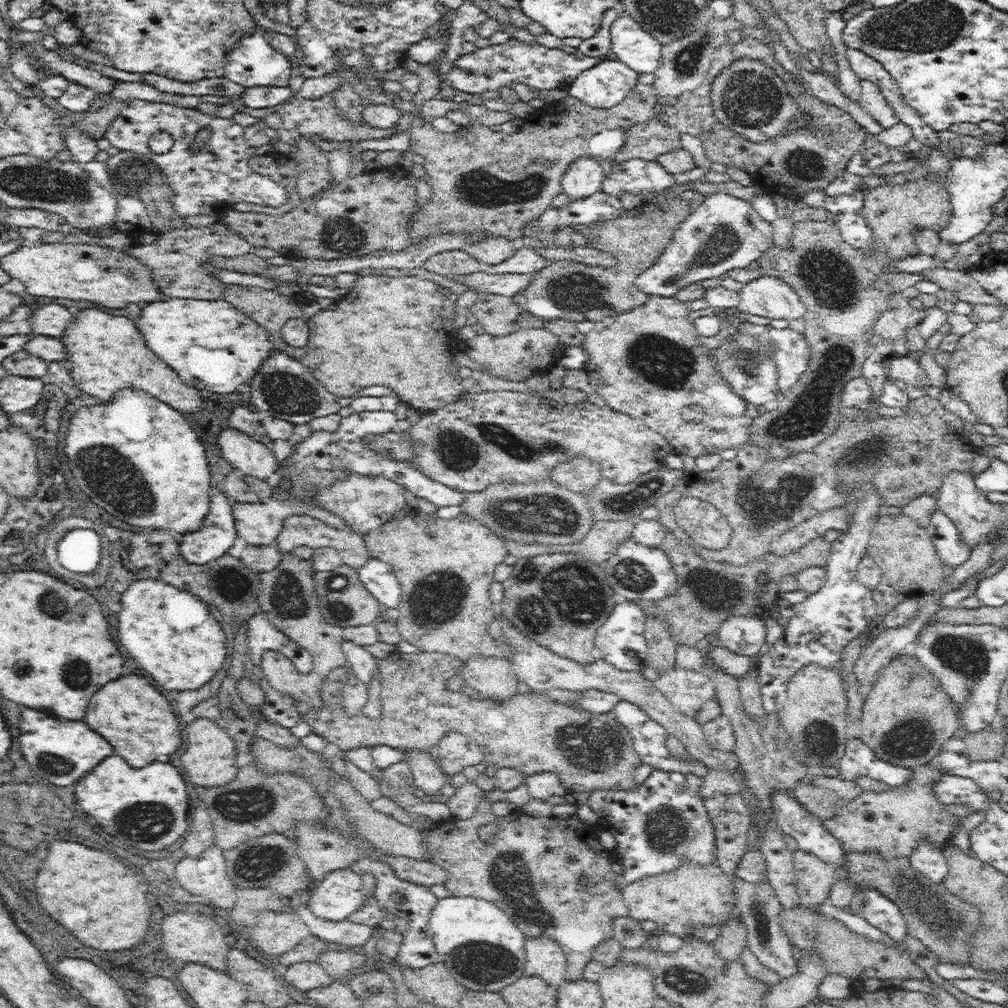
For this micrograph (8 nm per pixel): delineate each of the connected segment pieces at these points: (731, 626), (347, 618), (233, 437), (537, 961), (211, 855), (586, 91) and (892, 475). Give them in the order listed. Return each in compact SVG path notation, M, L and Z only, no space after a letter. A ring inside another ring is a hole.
M731 616L720 625L716 636L721 645L730 652L747 657L754 656L765 643L764 620L754 616Z
M342 563L335 569L324 572L312 572L313 606L318 607L318 613L324 621L333 627L358 626L358 624L374 623L382 614L377 610L377 600L368 592L364 583L359 579L358 571Z
M224 428L218 434L218 447L222 451L224 458L232 465L232 468L242 475L256 476L268 480L271 478L272 472L276 470L276 457L272 454L272 450L259 441L252 440L250 434L234 428Z
M528 936L525 940L525 974L538 975L559 986L568 961L562 947L551 936Z
M212 844L198 857L176 862L176 880L190 894L208 896L220 908L232 908L236 898L232 881L226 876L223 850Z
M610 56L581 72L568 90L592 108L610 108L620 104L638 83L635 70Z
M929 396L910 400L900 416L885 421L854 423L853 410L843 409L838 429L812 451L799 452L784 460L768 460L762 455L762 449L746 443L737 448L734 459L721 459L718 466L710 470L693 470L680 487L658 498L655 505L660 522L679 541L688 543L690 537L675 522L675 502L682 495L708 501L726 517L731 528L728 546L712 556L741 566L766 554L774 536L788 532L818 513L842 506L842 495L836 489L840 478L845 482L867 478L884 495L886 505L901 507L917 495L933 496L946 470L970 472L979 453L969 434L963 430L962 418L948 410L940 400Z

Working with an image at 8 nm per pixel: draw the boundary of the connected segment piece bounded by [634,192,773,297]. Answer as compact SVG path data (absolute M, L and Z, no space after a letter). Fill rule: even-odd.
M714 192L706 195L706 199L686 217L676 230L672 244L666 248L666 252L660 256L656 264L634 280L634 287L647 296L672 297L691 284L715 277L722 278L730 270L746 268L764 256L765 251L772 246L770 223L760 217L748 201L732 196L728 192Z

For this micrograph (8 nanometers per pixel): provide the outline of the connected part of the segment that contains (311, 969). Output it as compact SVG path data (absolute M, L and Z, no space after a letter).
M304 961L291 964L286 972L284 983L295 987L299 992L318 987L327 987L332 982L328 973L316 961Z

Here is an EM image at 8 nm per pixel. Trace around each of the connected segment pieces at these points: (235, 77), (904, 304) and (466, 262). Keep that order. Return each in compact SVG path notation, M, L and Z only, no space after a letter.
M258 27L258 30L252 35L242 39L234 52L228 55L225 66L225 77L238 86L245 88L252 86L263 87L288 87L288 80L292 72L290 66L290 57L280 52L276 52L267 42L267 32Z
M901 293L890 295L890 304L886 312L879 317L873 325L873 335L869 344L881 342L884 338L890 338L892 343L904 336L907 329L917 328L924 320L924 310L913 309L908 303L910 298L903 297Z
M451 249L430 256L424 262L423 268L448 277L449 275L471 274L479 271L479 261L468 250Z

